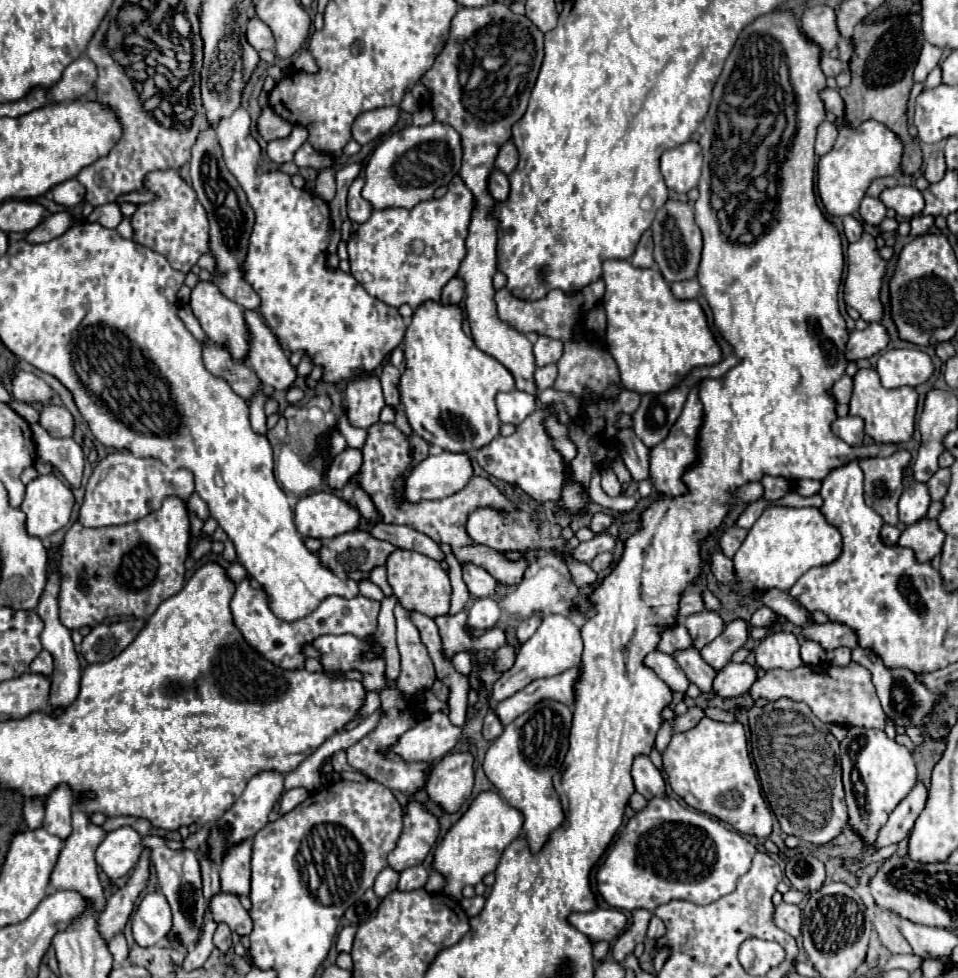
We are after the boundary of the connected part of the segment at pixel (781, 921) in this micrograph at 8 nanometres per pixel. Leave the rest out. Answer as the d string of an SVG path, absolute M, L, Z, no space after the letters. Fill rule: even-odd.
M781 903L777 907L777 925L787 931L791 937L799 939L801 937L801 925L803 925L803 919L801 919L801 909L797 905L787 905L787 903Z

